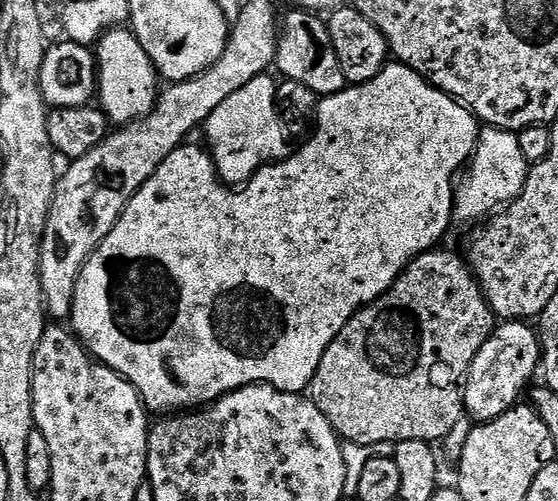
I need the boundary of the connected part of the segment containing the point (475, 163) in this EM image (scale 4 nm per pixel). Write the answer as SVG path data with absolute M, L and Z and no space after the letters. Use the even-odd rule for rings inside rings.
M485 126L477 135L477 149L473 151L472 158L469 159L467 169L460 175L455 186L453 196L453 216L459 223L477 222L488 219L494 212L508 207L509 203L516 200L523 192L525 181L529 175L531 163L523 160L523 147L519 145L516 130L504 130L494 126Z

